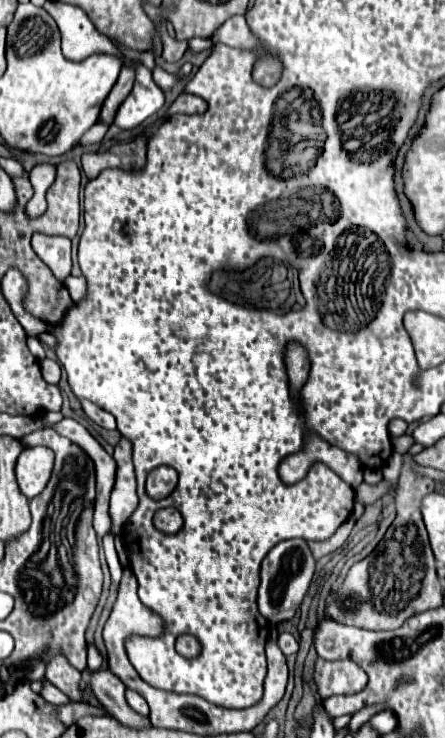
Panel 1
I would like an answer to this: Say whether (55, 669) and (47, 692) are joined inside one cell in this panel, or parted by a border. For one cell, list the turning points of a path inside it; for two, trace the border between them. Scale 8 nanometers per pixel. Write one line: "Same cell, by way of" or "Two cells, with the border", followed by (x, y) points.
Two cells, with the border (45, 678), (48, 679), (48, 681), (50, 681), (52, 685), (55, 685), (56, 687), (58, 687), (58, 689), (61, 689), (70, 698), (70, 701)

